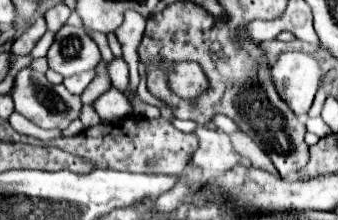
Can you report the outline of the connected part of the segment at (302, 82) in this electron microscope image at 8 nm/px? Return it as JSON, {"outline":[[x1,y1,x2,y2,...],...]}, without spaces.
{"outline":[[282,53,278,63,272,65,272,77,290,109,296,115,306,115,322,77,318,63,304,53]]}

